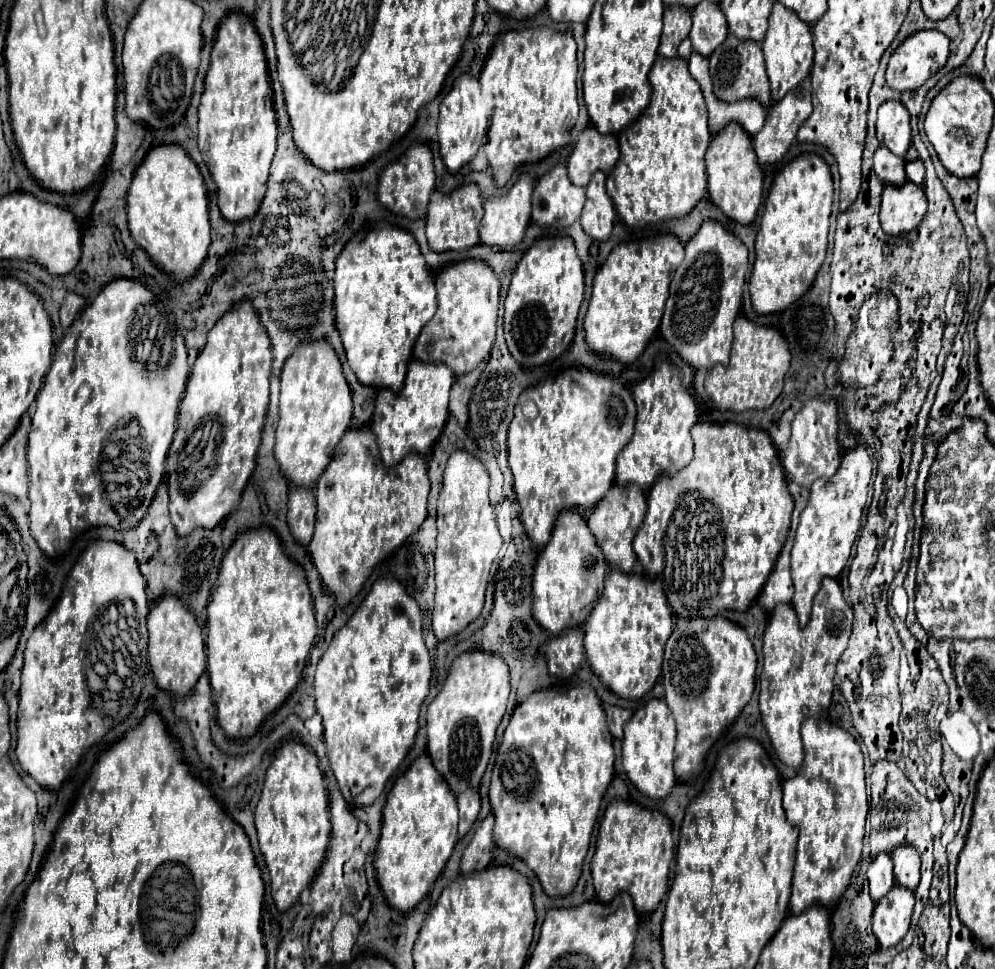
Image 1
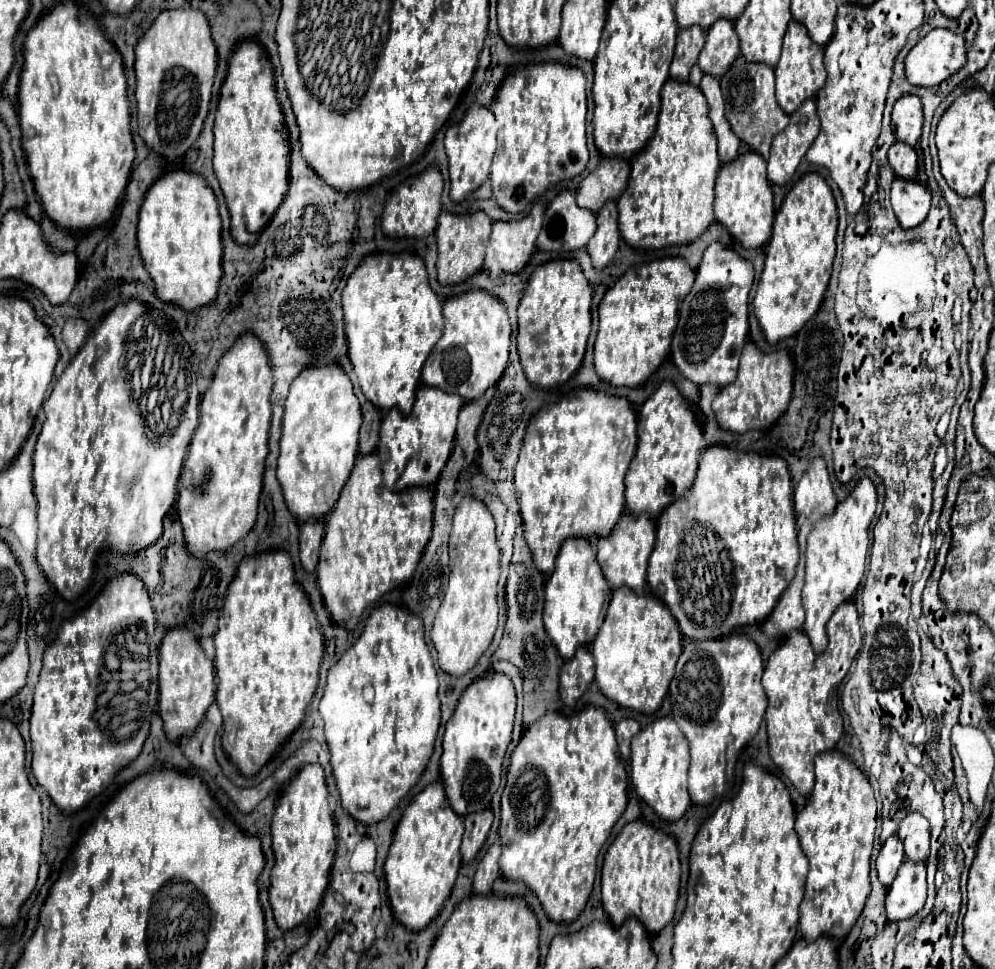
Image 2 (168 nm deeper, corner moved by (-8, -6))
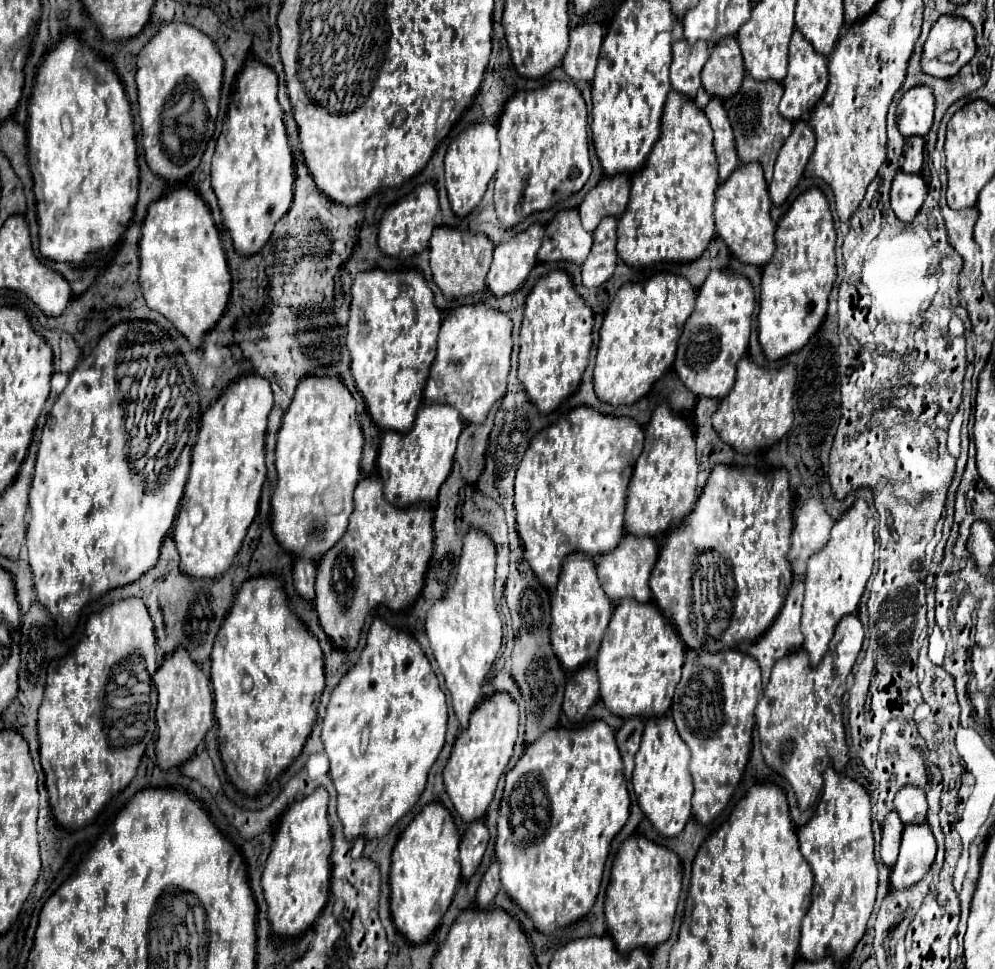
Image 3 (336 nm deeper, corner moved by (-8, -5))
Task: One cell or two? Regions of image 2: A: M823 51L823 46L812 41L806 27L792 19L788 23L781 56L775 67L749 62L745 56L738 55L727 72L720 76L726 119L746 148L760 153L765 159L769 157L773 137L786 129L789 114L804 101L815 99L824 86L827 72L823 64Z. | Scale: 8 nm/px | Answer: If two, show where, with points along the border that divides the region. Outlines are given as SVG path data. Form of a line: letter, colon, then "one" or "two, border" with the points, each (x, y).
A: two, border (773, 67), (775, 98), (777, 104), (788, 115)

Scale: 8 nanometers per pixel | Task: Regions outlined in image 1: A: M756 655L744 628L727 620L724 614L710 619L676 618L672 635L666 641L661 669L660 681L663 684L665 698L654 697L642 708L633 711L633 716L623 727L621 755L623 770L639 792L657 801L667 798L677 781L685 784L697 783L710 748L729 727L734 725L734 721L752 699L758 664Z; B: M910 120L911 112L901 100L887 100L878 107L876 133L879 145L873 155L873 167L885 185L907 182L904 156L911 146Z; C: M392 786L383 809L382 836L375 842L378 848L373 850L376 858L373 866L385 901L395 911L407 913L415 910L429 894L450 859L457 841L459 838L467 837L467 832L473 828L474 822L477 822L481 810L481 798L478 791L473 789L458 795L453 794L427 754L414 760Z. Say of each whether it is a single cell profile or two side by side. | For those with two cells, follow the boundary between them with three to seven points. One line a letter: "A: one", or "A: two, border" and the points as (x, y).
A: two, border (664, 698), (664, 702), (671, 711), (676, 728), (672, 767), (677, 780)
B: two, border (879, 145), (883, 144), (892, 152), (903, 157)
C: two, border (457, 795), (457, 835), (459, 837)

